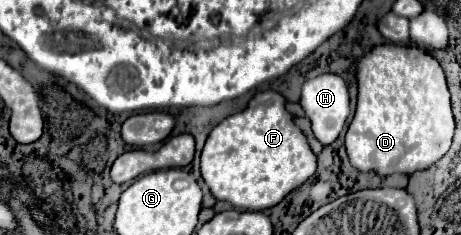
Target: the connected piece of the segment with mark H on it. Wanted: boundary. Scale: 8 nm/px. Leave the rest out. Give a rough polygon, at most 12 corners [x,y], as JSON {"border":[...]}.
{"border":[[342,76],[302,86],[300,106],[326,146],[344,128],[350,94]]}

